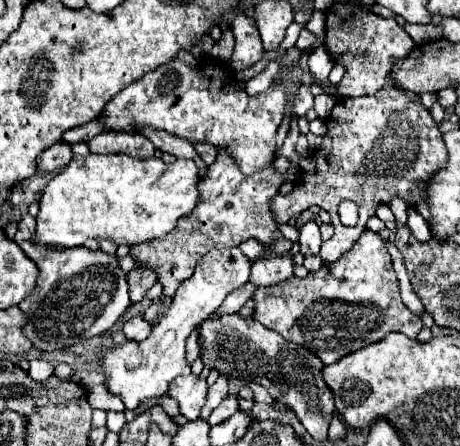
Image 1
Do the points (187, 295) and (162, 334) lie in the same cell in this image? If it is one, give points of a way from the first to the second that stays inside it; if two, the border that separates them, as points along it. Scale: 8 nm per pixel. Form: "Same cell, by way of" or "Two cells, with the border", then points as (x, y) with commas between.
Same cell, by way of (161, 332)

